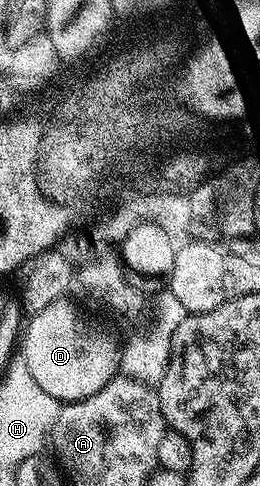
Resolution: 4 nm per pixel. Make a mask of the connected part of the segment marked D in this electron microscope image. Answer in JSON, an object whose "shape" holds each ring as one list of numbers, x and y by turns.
{"shape":[[68,298,56,299,26,322,21,360,49,398,59,403,93,396,116,376,121,345,105,329,83,317]]}

